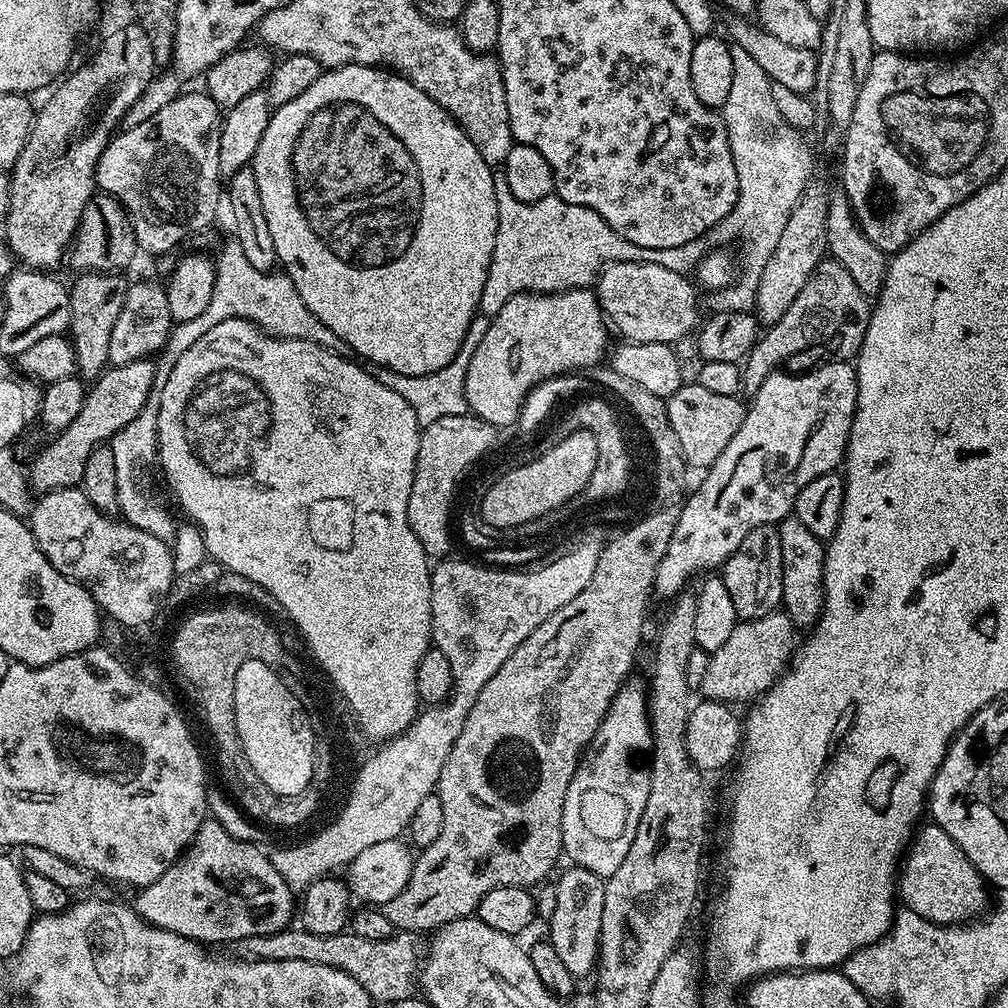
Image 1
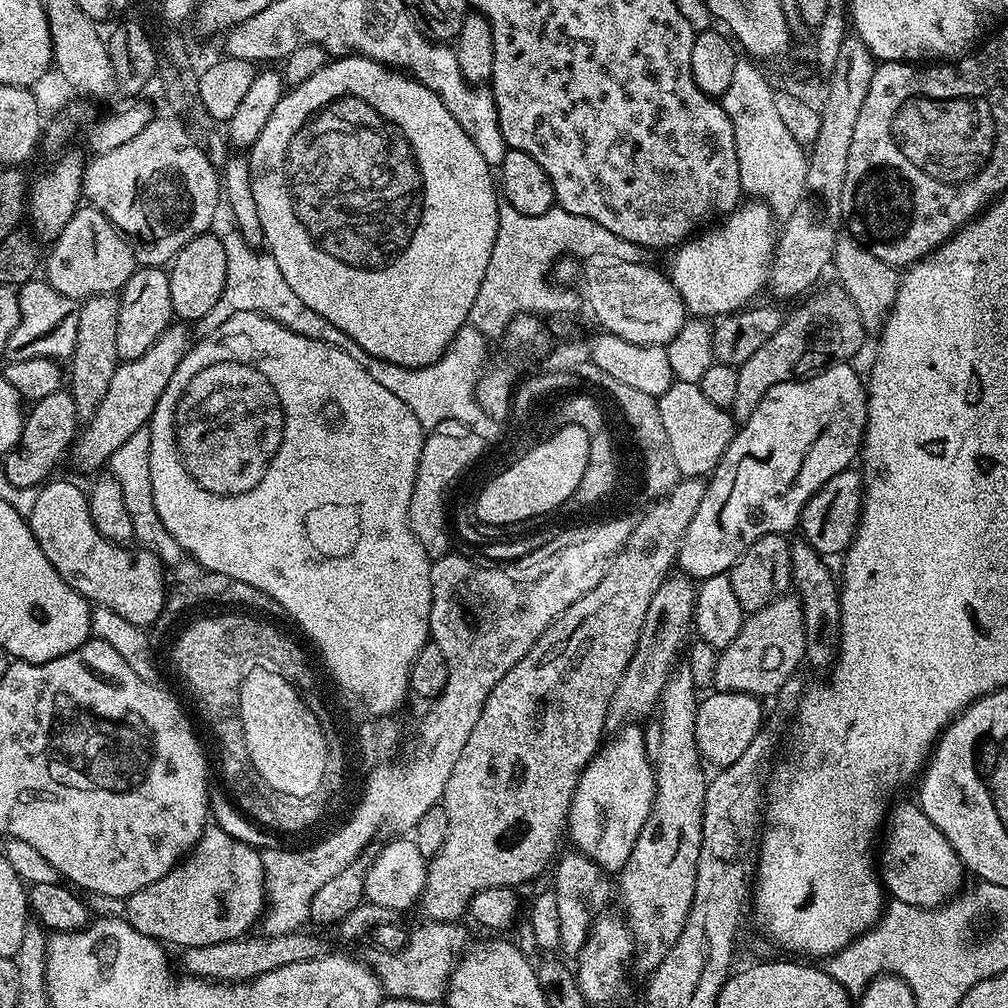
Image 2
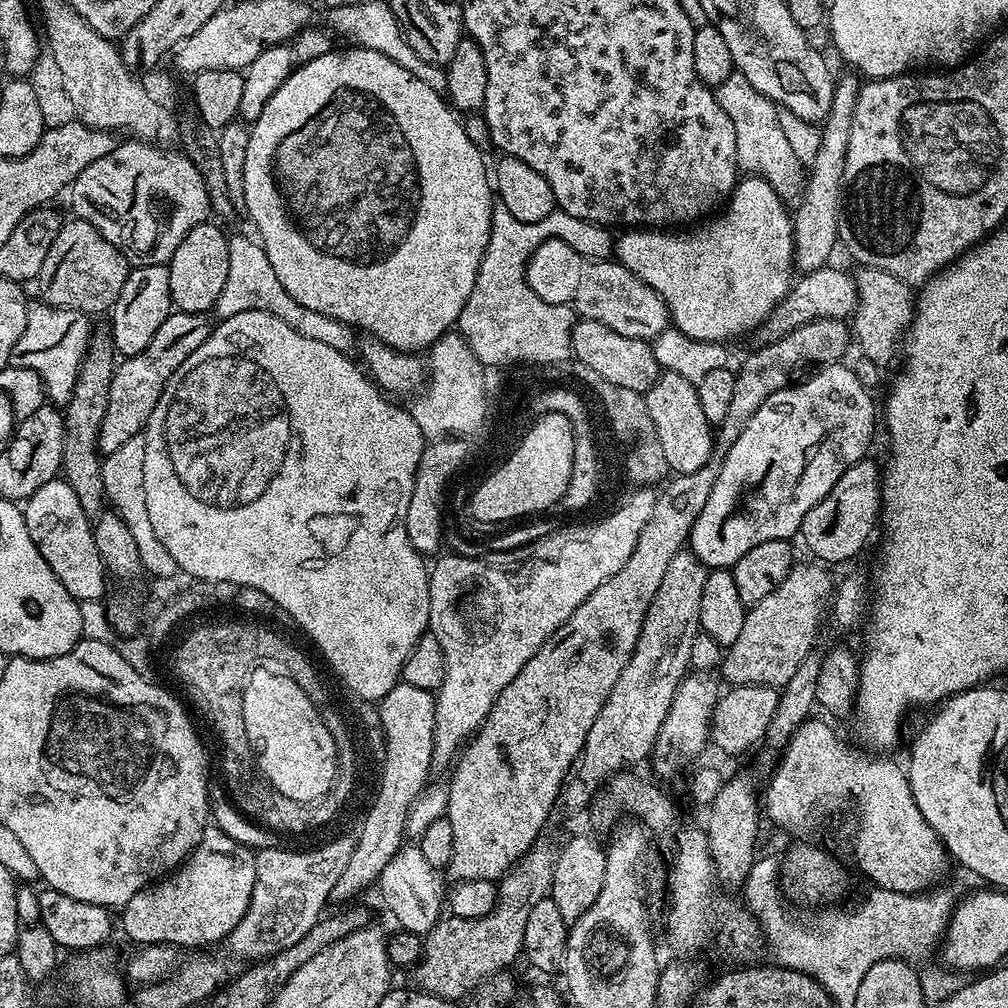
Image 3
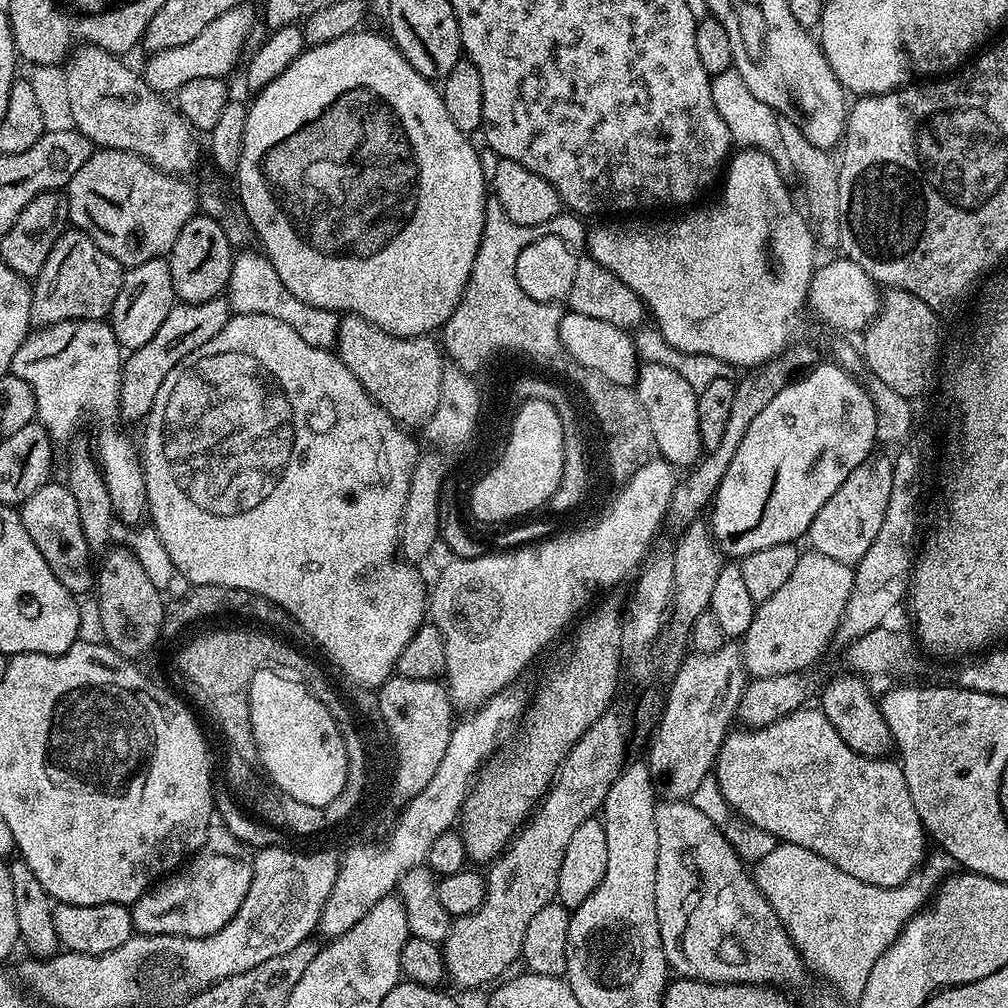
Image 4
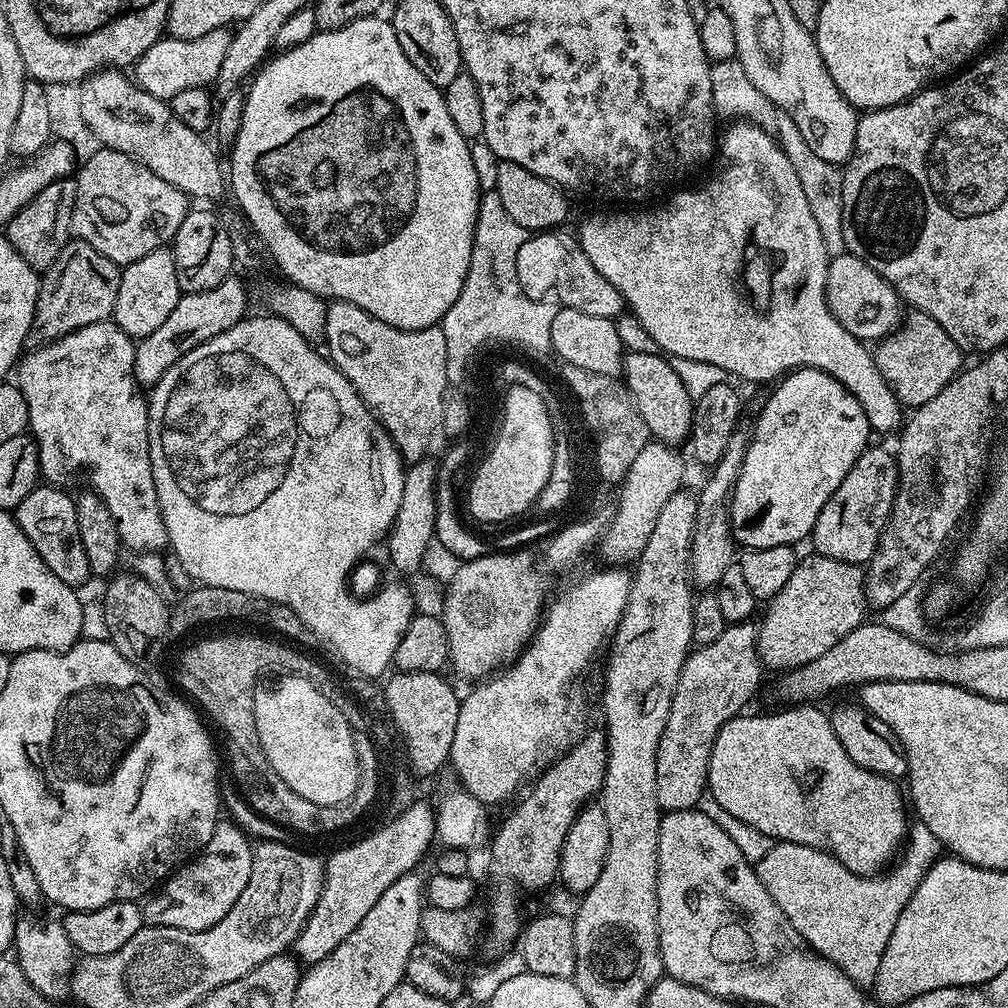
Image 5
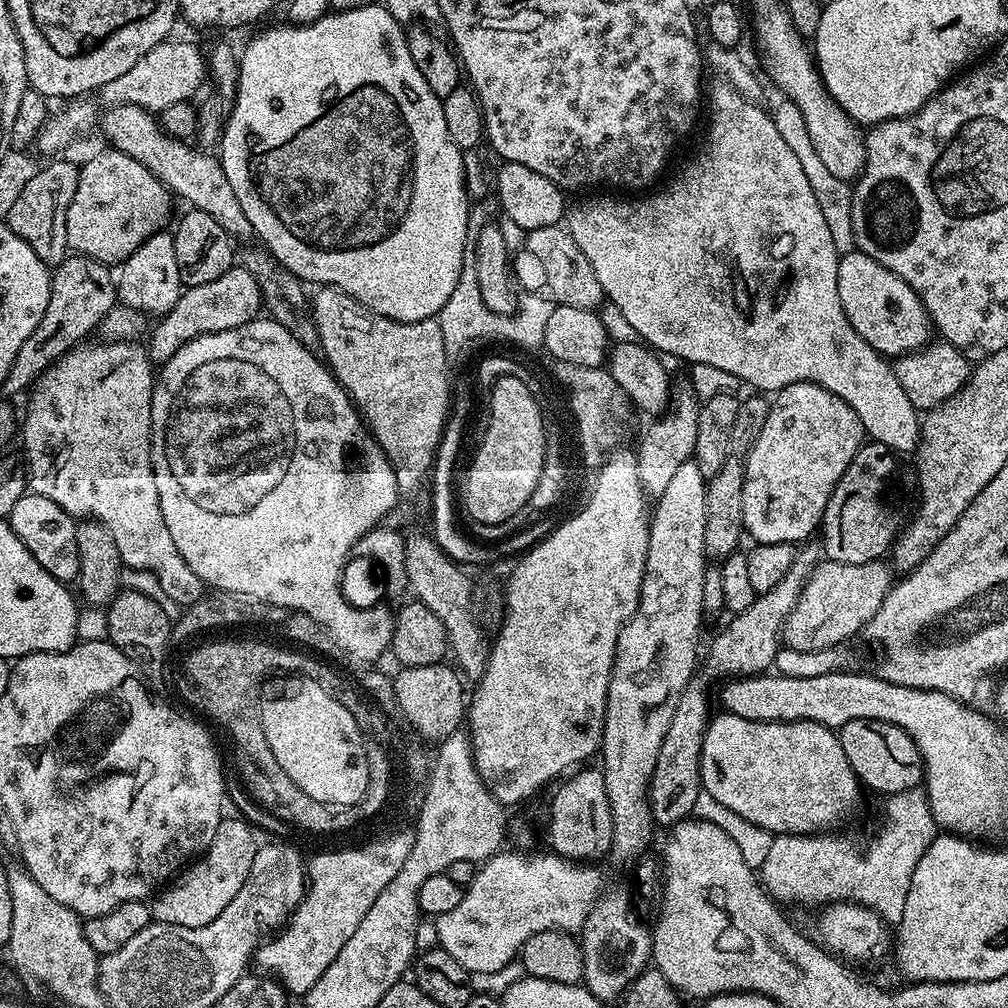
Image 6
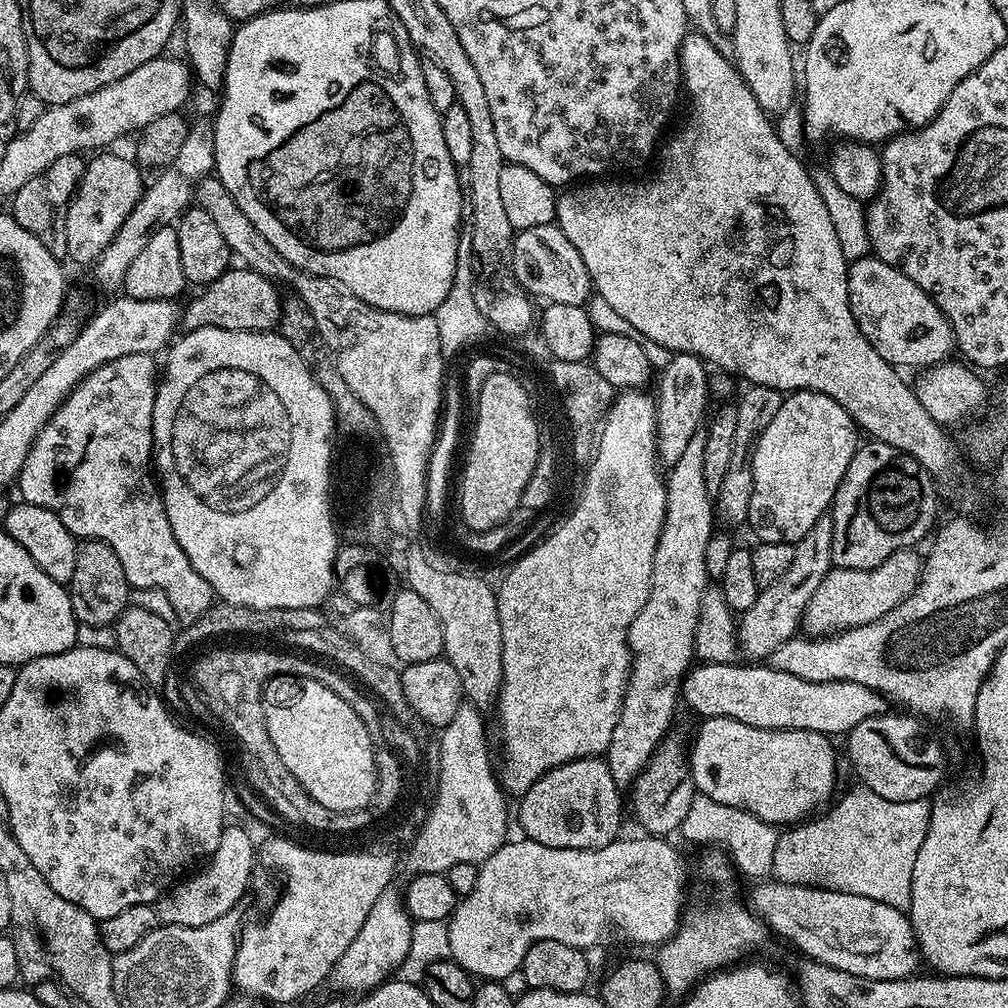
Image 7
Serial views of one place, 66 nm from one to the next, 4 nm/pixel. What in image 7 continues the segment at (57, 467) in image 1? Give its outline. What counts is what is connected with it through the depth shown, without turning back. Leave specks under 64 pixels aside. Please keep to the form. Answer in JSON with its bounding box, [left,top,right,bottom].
[182,266,282,332]

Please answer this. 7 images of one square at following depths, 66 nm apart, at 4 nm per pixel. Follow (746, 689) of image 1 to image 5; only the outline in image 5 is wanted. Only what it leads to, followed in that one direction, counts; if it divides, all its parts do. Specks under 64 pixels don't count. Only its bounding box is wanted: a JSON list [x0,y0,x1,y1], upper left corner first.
[756,554,866,670]

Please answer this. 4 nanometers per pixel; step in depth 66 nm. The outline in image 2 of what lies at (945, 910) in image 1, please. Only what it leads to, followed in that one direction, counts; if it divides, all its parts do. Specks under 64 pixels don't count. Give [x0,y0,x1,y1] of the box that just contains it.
[878,800,966,908]

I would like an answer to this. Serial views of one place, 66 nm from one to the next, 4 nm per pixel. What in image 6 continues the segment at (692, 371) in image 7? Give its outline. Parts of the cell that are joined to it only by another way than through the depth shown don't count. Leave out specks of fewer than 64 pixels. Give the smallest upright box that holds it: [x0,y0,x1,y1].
[636,382,700,498]

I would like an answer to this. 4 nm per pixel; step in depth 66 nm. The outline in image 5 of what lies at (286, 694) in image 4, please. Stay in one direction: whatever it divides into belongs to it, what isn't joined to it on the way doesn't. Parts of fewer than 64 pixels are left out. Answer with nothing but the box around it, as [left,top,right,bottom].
[254,674,360,806]

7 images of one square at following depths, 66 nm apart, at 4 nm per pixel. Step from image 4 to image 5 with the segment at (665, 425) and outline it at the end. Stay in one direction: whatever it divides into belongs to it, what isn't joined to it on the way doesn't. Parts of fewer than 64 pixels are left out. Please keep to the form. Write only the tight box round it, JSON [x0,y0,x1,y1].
[623,352,694,446]

